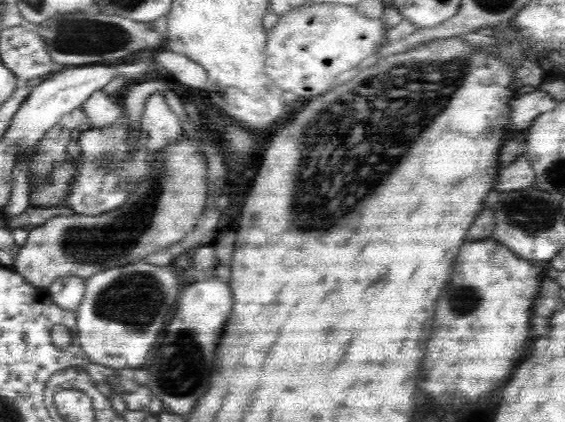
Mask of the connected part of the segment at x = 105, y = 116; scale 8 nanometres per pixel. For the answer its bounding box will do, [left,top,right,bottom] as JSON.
[81,89,125,127]

